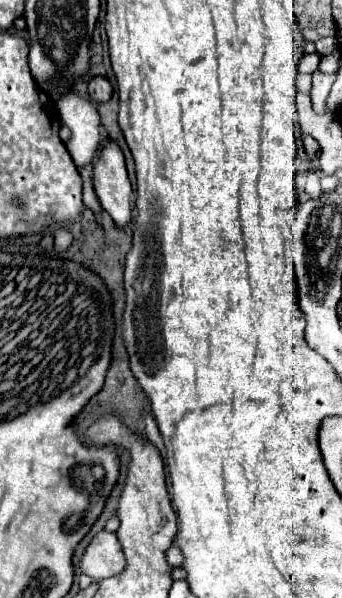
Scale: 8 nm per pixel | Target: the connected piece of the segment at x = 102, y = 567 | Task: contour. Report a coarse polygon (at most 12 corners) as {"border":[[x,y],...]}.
{"border":[[101,530],[85,548],[79,570],[95,582],[125,568],[121,544]]}

